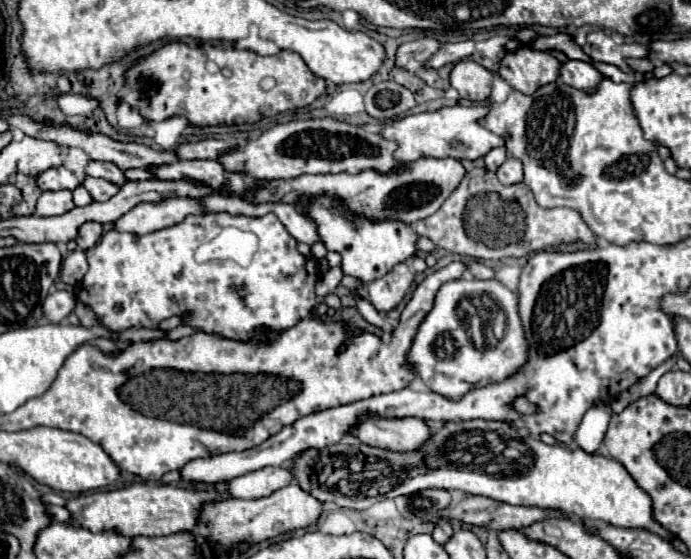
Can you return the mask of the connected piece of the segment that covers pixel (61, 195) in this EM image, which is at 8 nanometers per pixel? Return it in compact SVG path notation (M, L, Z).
M59 190L59 192L43 192L41 198L37 200L37 216L59 216L75 208L73 196L69 190Z

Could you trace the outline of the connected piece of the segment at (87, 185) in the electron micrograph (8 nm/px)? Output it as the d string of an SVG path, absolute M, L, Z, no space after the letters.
M87 176L87 178L81 182L81 186L93 196L95 202L105 202L105 200L109 200L111 196L115 196L117 190L119 190L119 186L107 182L107 180L101 180L101 178L91 178L91 176Z

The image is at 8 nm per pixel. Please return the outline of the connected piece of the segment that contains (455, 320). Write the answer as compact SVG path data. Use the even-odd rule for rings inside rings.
M471 278L453 280L441 286L435 298L435 306L429 312L429 316L423 320L423 324L419 326L419 332L409 352L409 362L415 366L423 382L433 392L443 394L451 400L457 400L463 394L467 394L475 386L477 380L485 380L485 382L505 380L507 376L517 372L525 364L525 360L527 360L527 340L525 340L523 326L517 314L517 294L507 290L499 280L471 280ZM481 294L487 294L505 312L507 326L501 340L497 340L495 344L485 344L477 348L473 340L467 336L463 320L459 318L457 310L463 298L473 298ZM447 376L459 382L447 382Z

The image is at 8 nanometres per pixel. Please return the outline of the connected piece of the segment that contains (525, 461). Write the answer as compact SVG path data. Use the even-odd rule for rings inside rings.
M467 420L467 422L445 422L441 430L433 432L431 438L419 446L417 450L411 450L411 452L391 452L391 450L383 450L383 448L373 448L373 446L367 446L367 444L353 444L353 446L345 446L345 444L335 444L335 446L327 446L323 450L307 450L303 454L299 454L295 458L295 464L293 464L293 472L299 480L299 486L307 492L311 492L317 500L321 502L335 502L339 506L345 506L345 508L353 508L353 510L363 510L363 508L369 508L371 504L375 502L381 502L383 498L395 498L395 496L403 496L403 494L415 494L415 492L421 492L421 490L427 490L427 488L445 488L445 490L463 490L467 494L477 494L477 496L487 496L487 498L493 498L493 500L499 500L499 502L507 502L507 504L519 504L519 506L537 506L537 508L543 508L543 510L561 510L563 514L571 514L571 516L577 516L577 518L583 518L583 520L603 520L611 526L619 526L619 528L643 528L643 530L649 530L657 536L661 536L663 540L673 540L673 536L669 534L667 536L667 530L653 518L651 514L651 498L635 484L635 480L629 476L629 472L617 462L617 460L609 460L605 456L591 456L587 452L583 452L581 448L577 450L569 450L565 446L547 446L543 444L541 440L537 438L531 438L531 436L521 436L511 424L507 422L487 422L487 420ZM521 446L523 446L523 454L517 454L513 458L511 450L519 450L521 452Z

